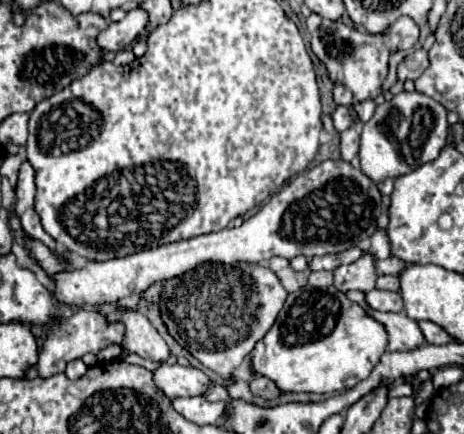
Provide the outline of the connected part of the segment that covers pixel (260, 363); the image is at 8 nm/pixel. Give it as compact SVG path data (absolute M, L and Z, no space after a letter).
M304 285L302 289L288 295L276 323L272 325L268 335L264 335L264 339L260 339L260 343L256 343L256 347L252 349L250 361L256 373L276 381L282 391L330 393L340 389L352 389L360 381L364 381L380 361L386 347L388 333L384 331L384 325L372 319L372 315L368 315L368 311L364 311L358 303L352 303L336 287L316 289Z

